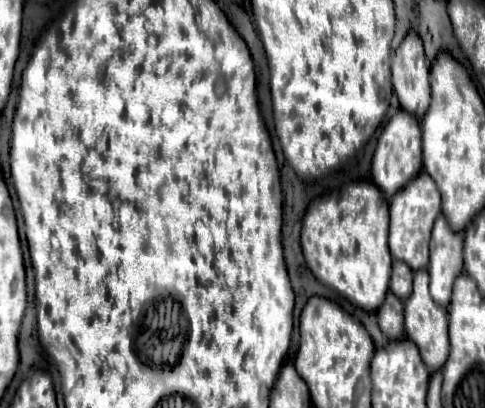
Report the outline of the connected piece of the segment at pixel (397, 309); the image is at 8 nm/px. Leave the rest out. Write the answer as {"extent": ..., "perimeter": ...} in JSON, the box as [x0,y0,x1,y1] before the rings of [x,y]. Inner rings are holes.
{"extent":[376,292,404,340],"perimeter":[[[392,292],[386,294],[384,304],[376,312],[380,330],[388,340],[402,340],[404,338],[404,304],[400,298],[396,298]]]}

